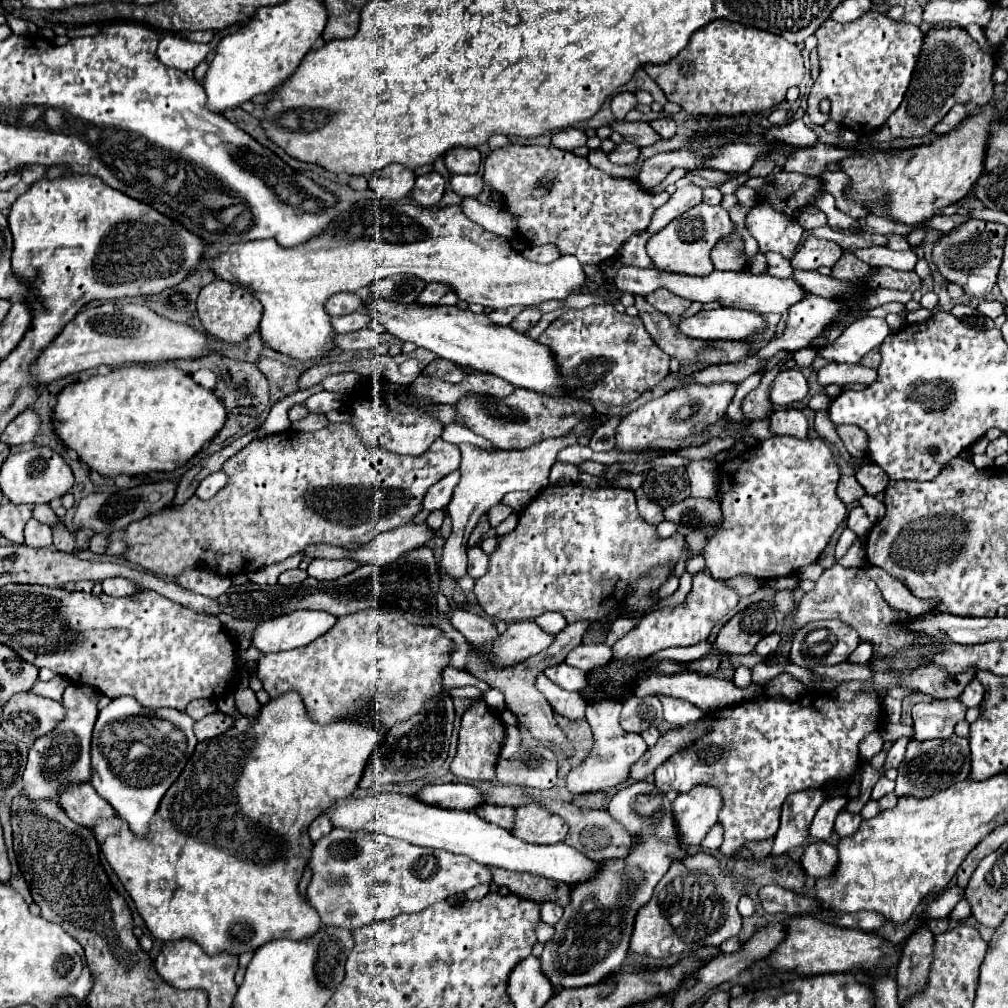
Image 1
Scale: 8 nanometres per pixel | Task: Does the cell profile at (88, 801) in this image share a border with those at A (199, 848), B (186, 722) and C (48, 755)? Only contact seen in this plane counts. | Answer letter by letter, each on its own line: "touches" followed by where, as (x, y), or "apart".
A: touches (102, 817)
B: touches (102, 797)
C: touches (69, 784)

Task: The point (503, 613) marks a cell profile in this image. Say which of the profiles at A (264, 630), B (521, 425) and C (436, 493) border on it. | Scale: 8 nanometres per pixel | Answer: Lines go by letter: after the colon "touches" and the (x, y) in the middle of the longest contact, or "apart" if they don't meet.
A: apart
B: apart
C: apart

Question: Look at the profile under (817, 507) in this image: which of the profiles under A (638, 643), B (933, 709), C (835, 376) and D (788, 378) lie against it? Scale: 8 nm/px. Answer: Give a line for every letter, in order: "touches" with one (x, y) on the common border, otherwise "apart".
A: touches (712, 575)
B: apart
C: apart
D: apart

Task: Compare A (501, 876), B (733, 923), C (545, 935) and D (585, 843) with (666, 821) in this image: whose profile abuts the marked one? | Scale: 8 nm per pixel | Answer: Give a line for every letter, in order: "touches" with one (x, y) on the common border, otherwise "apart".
A: touches (571, 898)
B: touches (644, 904)
C: touches (552, 937)
D: touches (628, 832)

